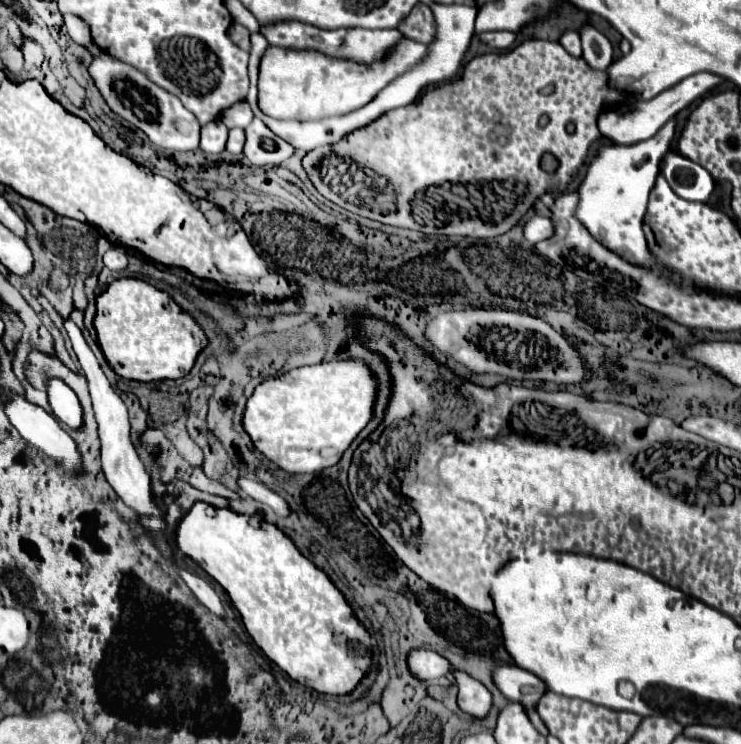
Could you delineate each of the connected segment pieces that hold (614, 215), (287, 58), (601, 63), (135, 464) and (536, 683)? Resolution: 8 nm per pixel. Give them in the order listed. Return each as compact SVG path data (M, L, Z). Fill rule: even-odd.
M671 119L655 137L647 141L639 141L635 145L601 145L589 163L583 183L579 185L579 221L587 225L597 241L619 253L623 259L643 267L655 265L655 257L649 253L641 229L647 209L647 197L655 185L659 163L667 153L673 135L675 119Z
M409 37L387 53L387 57L373 63L357 63L353 59L337 59L315 49L287 49L269 45L259 65L259 109L273 119L315 121L335 115L351 113L367 105L375 95L395 81L399 75L411 71L427 57L427 45Z
M585 27L581 31L581 43L583 43L583 59L589 63L591 69L605 71L611 65L611 43L603 33L599 33L593 27Z
M69 319L65 321L65 329L71 337L71 343L73 343L73 349L79 357L79 363L81 363L81 369L87 377L87 385L89 385L89 393L91 393L91 399L93 399L93 411L95 411L95 417L97 417L97 423L99 423L99 439L101 439L101 463L103 463L103 473L107 477L107 481L111 483L111 487L115 489L115 493L133 509L139 513L141 517L141 525L149 531L149 535L153 537L155 545L163 551L165 557L171 555L169 551L169 545L165 543L165 519L161 515L161 509L151 501L151 487L149 487L149 473L147 473L147 467L145 463L141 461L141 457L137 455L137 449L131 441L131 425L129 425L129 419L127 419L127 407L125 403L121 401L121 397L111 389L109 385L109 379L105 377L105 373L101 371L95 355L91 353L91 349L87 347L85 339L83 339L83 333L81 329L71 323Z
M499 665L491 671L491 677L497 685L497 689L509 699L509 701L519 701L525 709L531 709L537 705L537 701L541 699L541 695L547 691L545 683L517 667L517 665Z

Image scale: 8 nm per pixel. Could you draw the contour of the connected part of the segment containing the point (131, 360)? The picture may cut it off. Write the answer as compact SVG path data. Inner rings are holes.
M117 279L107 287L107 291L103 291L97 297L97 313L93 319L93 327L97 331L97 343L109 367L123 379L145 381L145 383L185 377L191 371L199 351L207 345L205 333L191 315L183 313L167 293L159 293L155 287L139 279Z

